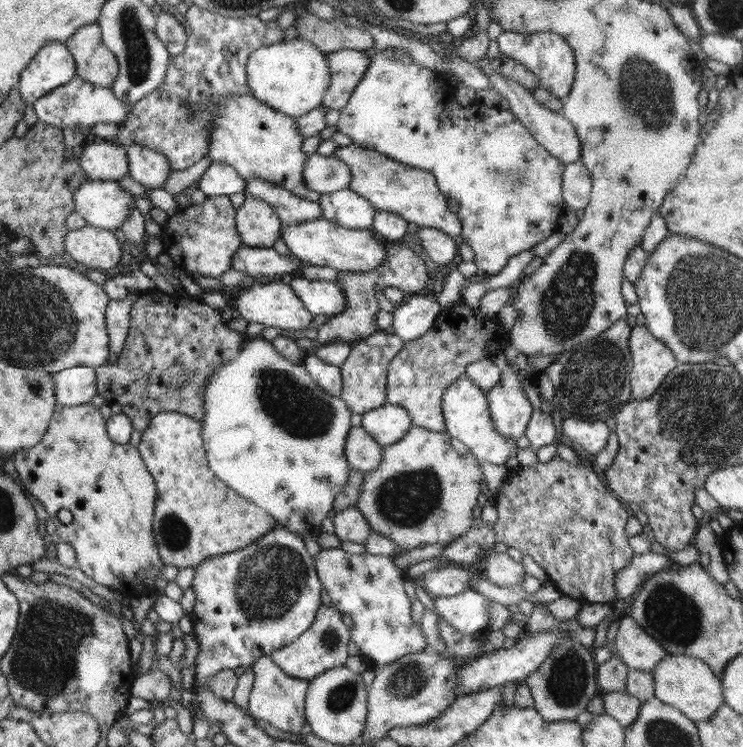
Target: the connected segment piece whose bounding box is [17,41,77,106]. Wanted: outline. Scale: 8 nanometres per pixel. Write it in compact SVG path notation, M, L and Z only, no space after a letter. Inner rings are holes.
M50 41L22 70L17 87L26 106L33 106L35 100L70 83L76 75L75 59L66 43Z

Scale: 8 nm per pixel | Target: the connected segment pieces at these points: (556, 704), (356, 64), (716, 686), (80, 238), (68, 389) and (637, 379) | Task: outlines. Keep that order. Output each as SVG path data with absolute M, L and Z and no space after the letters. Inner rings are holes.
M564 638L552 652L547 660L538 668L537 672L530 674L524 679L534 699L534 708L538 714L548 720L572 720L576 716L586 712L586 704L594 697L599 696L601 691L596 682L598 665L595 663L595 655L591 648L573 638Z
M341 49L327 54L331 69L331 84L322 100L328 109L344 109L356 86L364 78L371 58L364 51Z
M668 654L654 671L654 696L662 702L678 708L686 717L695 722L710 720L718 708L725 704L722 681L710 669L710 666L694 656Z
M88 224L84 228L68 231L64 250L74 260L103 272L118 266L123 252L112 231Z
M65 368L52 375L54 377L54 395L56 395L56 400L60 405L88 404L98 392L95 368Z
M645 326L632 328L629 347L634 363L629 382L631 399L648 400L679 362L670 347L654 338Z

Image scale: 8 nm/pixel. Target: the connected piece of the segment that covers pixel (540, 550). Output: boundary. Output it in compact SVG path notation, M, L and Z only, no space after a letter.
M556 455L546 463L538 461L532 466L510 469L504 478L501 492L497 495L496 508L498 520L494 524L487 525L481 517L473 518L469 532L450 542L442 553L442 559L446 563L466 568L476 567L486 550L501 545L504 549L518 549L525 559L544 568L549 582L565 596L582 604L607 604L616 599L616 574L627 568L635 556L625 532L630 511L627 504L606 485L591 461L574 465Z

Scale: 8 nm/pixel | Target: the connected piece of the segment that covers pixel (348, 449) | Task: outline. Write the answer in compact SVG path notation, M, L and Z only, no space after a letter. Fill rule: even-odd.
M352 427L344 446L346 460L352 469L366 473L376 470L382 462L382 445L364 427Z

